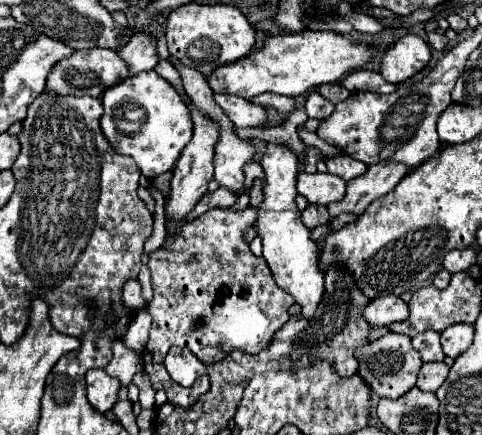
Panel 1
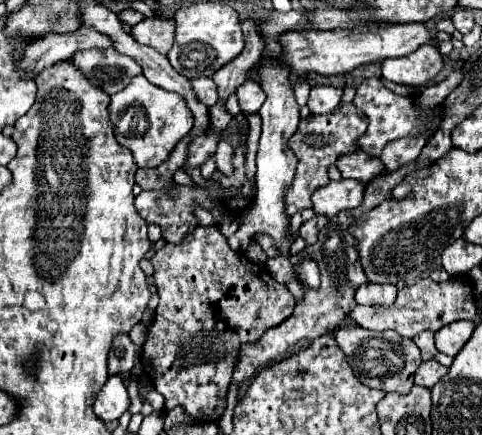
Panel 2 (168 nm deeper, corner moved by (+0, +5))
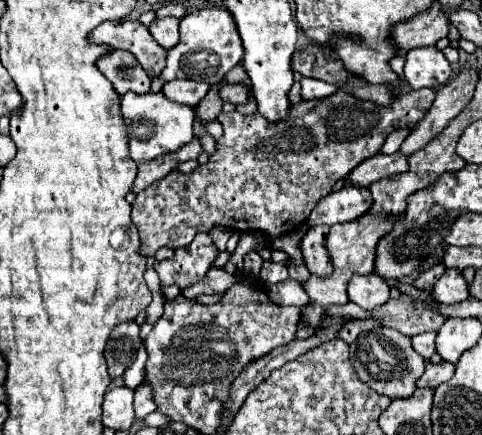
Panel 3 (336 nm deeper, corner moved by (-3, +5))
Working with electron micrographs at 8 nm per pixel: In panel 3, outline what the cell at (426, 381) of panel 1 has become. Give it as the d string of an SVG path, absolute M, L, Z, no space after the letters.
M428 363L424 375L418 379L418 387L436 389L440 383L448 381L452 375L454 375L454 365L452 363L438 363L438 365Z

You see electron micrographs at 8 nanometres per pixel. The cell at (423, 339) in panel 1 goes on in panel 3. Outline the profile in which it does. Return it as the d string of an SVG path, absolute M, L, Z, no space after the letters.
M420 333L420 335L414 335L412 337L412 347L414 347L416 353L420 353L428 361L436 353L434 339L436 339L436 333Z

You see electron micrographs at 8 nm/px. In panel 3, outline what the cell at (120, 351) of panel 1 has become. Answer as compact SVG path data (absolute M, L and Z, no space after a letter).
M136 321L120 323L112 329L104 351L108 373L112 379L120 377L134 363L138 349L140 349L140 327L136 325Z

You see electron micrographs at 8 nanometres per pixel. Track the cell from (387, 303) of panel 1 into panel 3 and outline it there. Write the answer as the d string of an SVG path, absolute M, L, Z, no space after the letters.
M376 273L356 275L348 283L348 299L366 311L372 311L390 299L390 287Z

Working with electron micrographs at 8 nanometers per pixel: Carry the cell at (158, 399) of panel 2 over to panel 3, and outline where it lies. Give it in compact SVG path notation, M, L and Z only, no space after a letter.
M140 385L136 389L136 397L134 397L134 409L136 409L136 417L144 419L148 413L156 411L156 403L152 401L152 389L148 385Z

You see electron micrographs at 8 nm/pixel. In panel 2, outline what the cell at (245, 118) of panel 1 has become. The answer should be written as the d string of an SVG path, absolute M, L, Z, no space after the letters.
M201 77L201 79L193 79L193 89L197 93L197 99L201 103L205 103L207 107L213 107L217 101L219 101L219 95L217 95L217 85L211 77Z

